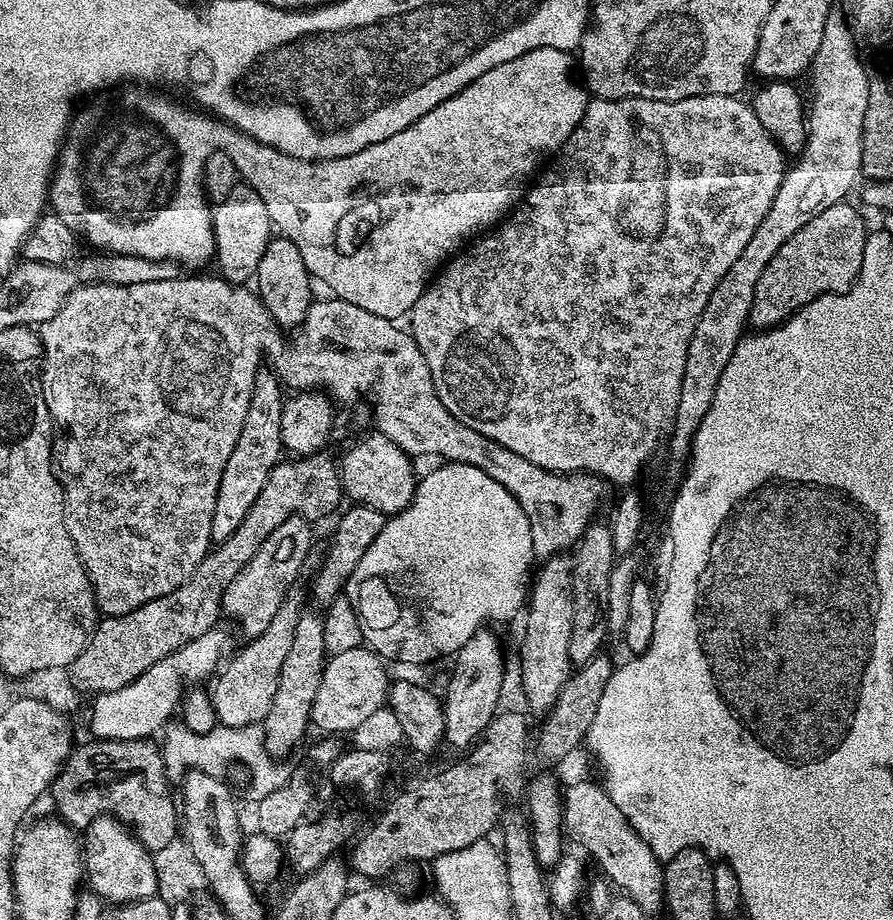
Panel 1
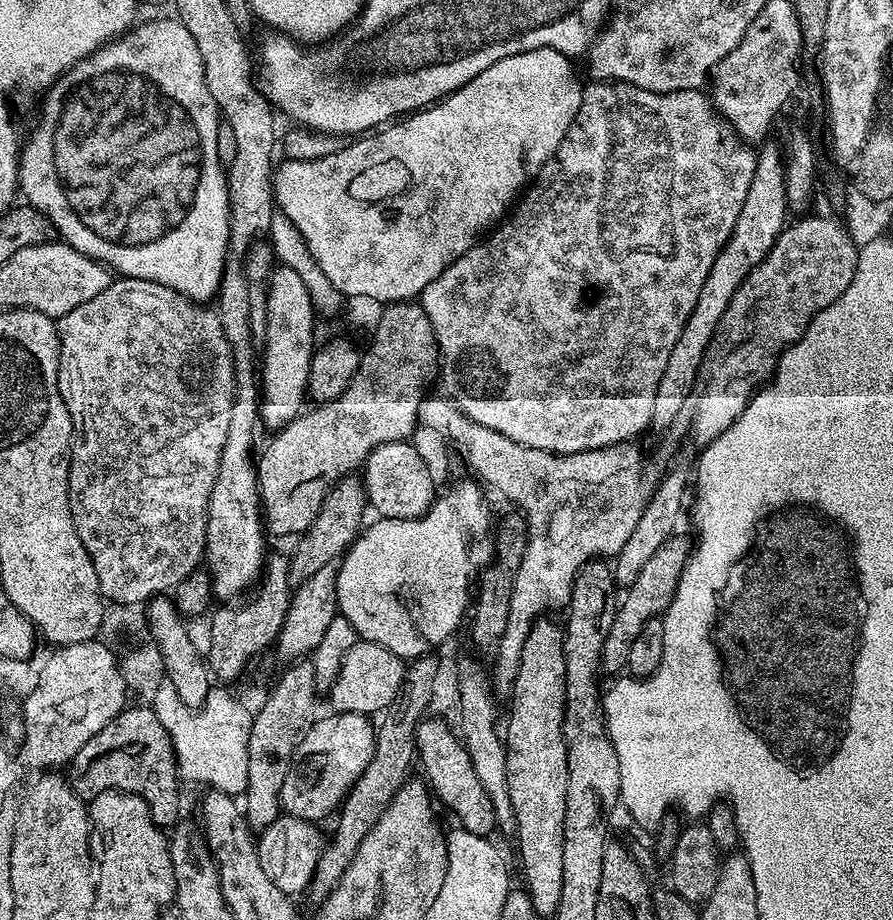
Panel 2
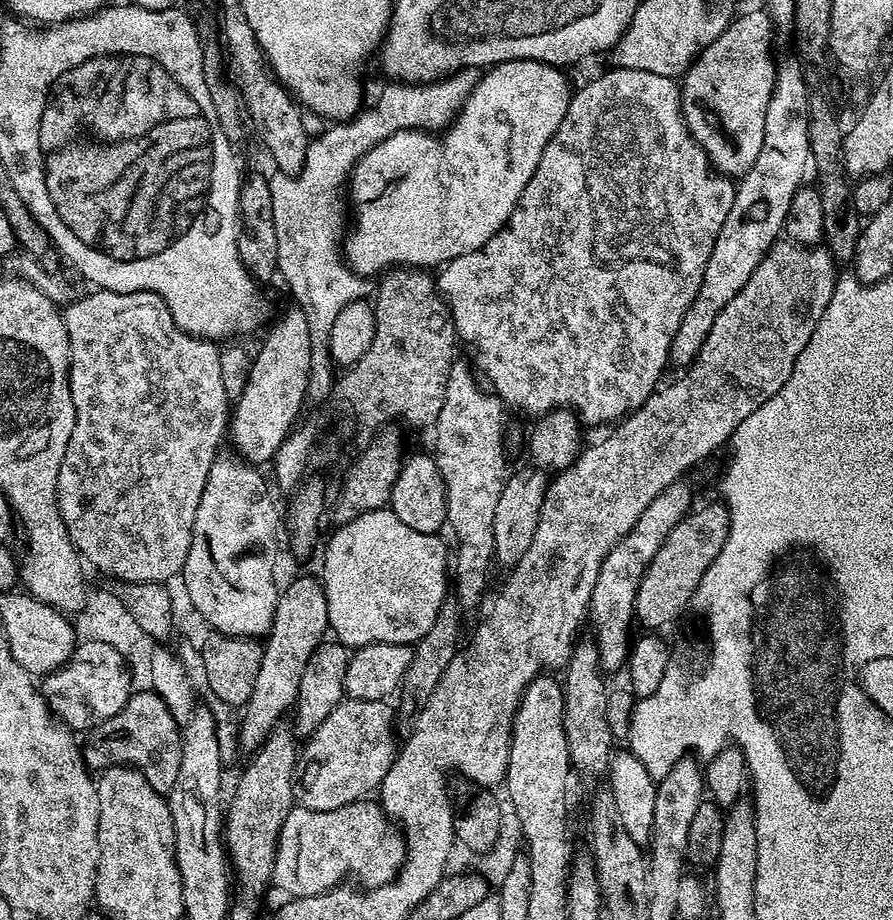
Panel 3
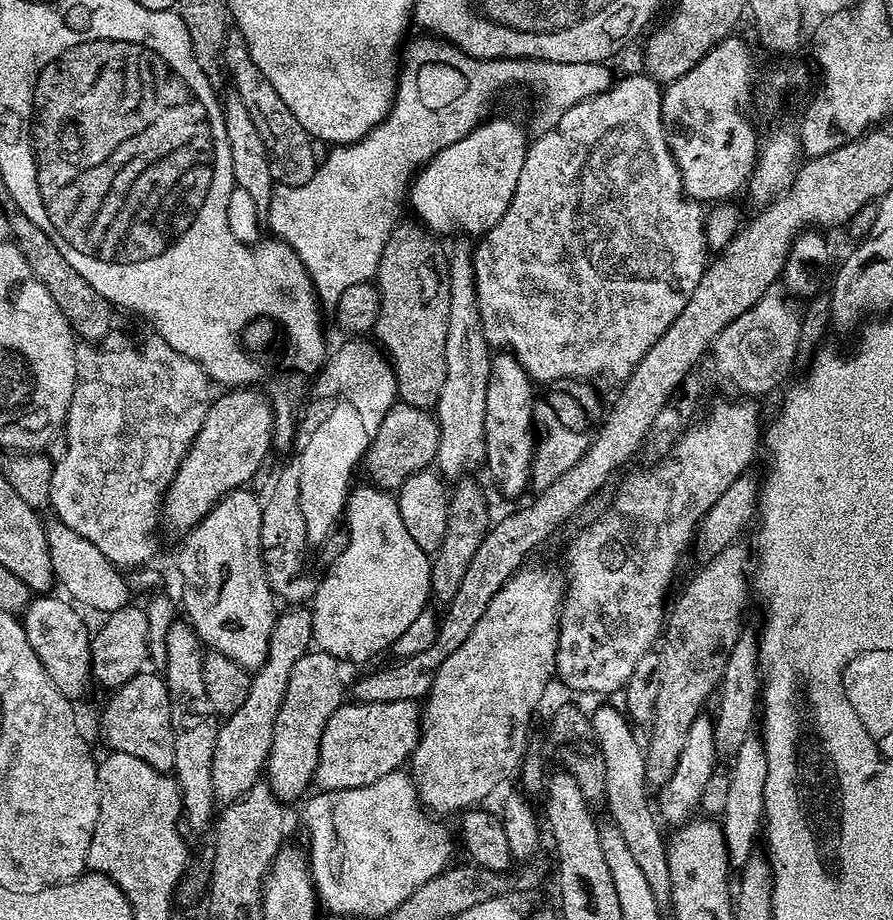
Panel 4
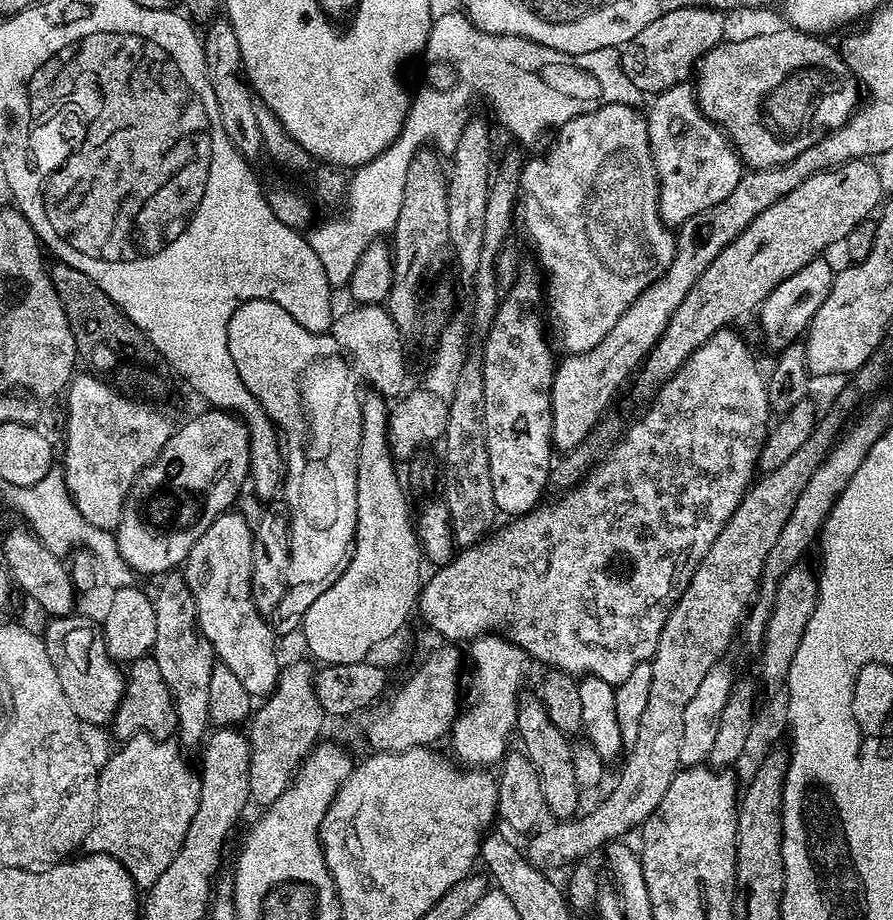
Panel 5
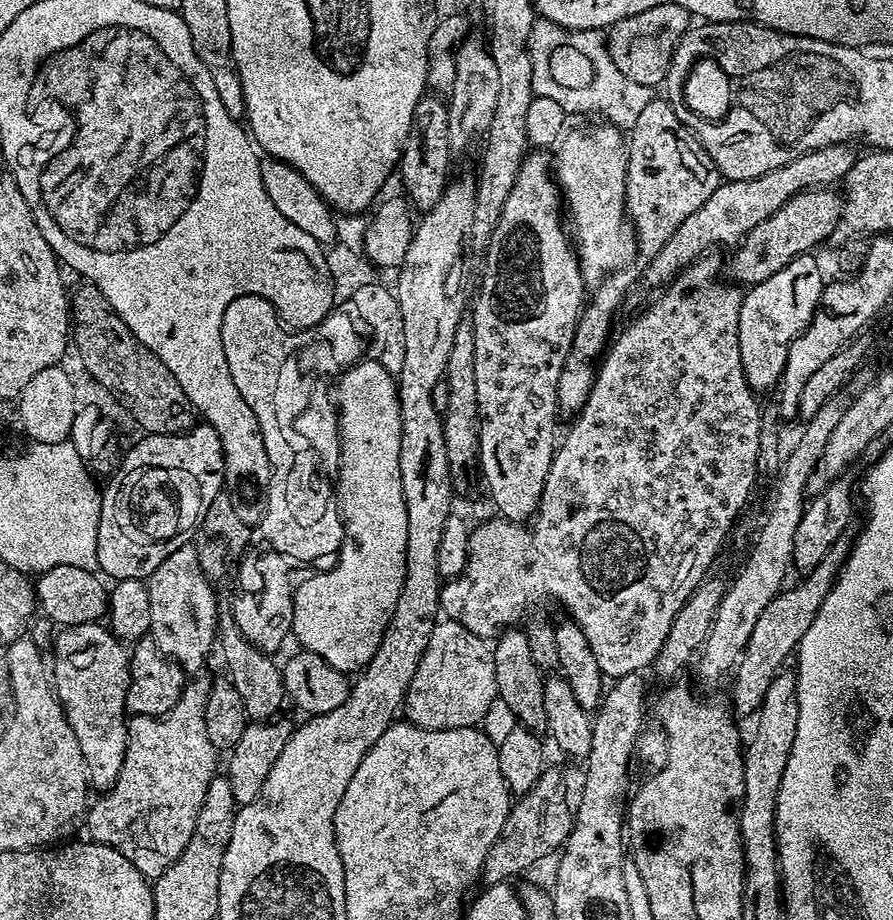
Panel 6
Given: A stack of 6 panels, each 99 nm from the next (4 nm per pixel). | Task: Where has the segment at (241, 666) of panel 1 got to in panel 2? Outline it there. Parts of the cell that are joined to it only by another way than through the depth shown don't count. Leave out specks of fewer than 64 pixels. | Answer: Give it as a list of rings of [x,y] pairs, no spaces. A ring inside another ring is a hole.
[[[350,475],[329,489],[319,516],[299,537],[296,550],[289,559],[288,581],[294,590],[300,588],[311,575],[322,570],[322,567],[343,557],[363,529],[365,512],[368,512],[368,494],[359,477]]]

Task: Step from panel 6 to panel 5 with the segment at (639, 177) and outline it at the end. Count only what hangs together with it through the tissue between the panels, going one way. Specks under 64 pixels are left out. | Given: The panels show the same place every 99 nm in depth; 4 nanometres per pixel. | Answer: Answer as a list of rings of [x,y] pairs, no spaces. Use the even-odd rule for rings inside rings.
[[[691,83],[670,86],[670,90],[655,93],[652,109],[647,109],[650,150],[660,183],[660,217],[669,226],[685,224],[694,214],[710,210],[734,186],[742,175],[742,161],[723,128],[704,115],[696,103]]]

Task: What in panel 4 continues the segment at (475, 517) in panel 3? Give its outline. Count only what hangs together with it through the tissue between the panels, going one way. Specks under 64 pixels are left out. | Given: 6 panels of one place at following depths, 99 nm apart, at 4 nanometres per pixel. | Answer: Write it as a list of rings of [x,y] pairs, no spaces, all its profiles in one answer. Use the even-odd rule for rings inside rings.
[[[467,239],[464,240],[450,248],[448,257],[450,322],[446,334],[446,382],[442,382],[442,394],[434,405],[435,419],[440,427],[440,445],[435,463],[440,464],[439,471],[445,477],[451,478],[463,477],[470,468],[479,464],[481,467],[485,463],[486,390],[494,355],[484,333],[482,314],[476,301],[476,275],[472,261],[474,248],[471,243],[467,244]]]

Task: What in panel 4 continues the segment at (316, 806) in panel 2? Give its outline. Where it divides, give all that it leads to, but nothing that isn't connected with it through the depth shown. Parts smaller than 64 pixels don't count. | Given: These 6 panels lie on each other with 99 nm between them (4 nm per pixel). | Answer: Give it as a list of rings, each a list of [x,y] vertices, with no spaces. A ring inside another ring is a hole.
[[[415,700],[341,704],[322,734],[315,787],[325,792],[364,788],[382,774],[403,769],[420,740],[421,711]]]

